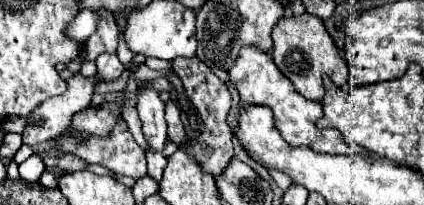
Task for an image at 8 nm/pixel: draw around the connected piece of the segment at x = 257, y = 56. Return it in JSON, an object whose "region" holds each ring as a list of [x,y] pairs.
{"region":[[[244,47],[238,53],[238,59],[234,63],[234,67],[228,69],[228,79],[234,83],[234,87],[238,89],[240,95],[240,105],[248,107],[248,105],[266,105],[272,109],[274,113],[274,125],[280,131],[280,135],[284,137],[284,141],[288,145],[306,145],[314,151],[320,153],[368,153],[362,147],[356,147],[352,143],[348,143],[344,139],[344,135],[340,135],[336,129],[318,129],[316,121],[320,119],[322,107],[316,101],[308,101],[304,99],[290,83],[290,79],[286,79],[278,67],[274,65],[270,53],[260,51],[258,47]]]}

